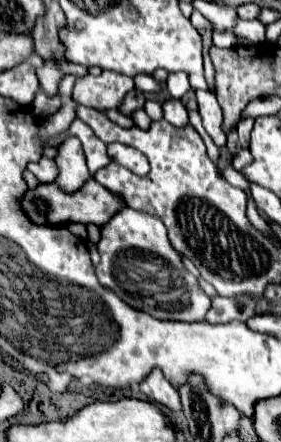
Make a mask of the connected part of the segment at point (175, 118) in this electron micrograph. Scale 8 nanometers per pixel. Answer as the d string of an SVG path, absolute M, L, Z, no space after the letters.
M167 99L167 101L163 103L163 117L165 117L171 125L175 125L175 127L183 127L183 125L189 123L189 119L187 119L187 109L185 109L183 103L177 101L177 99Z

